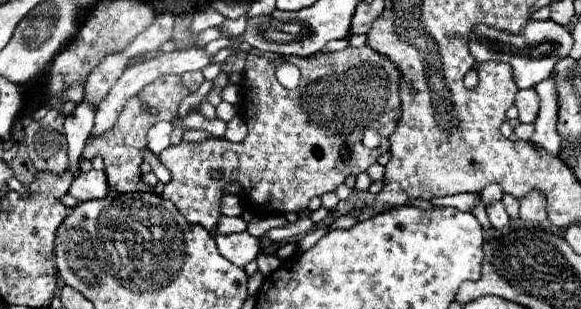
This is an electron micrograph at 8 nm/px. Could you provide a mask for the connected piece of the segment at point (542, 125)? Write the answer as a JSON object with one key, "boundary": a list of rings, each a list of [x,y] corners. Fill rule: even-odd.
{"boundary":[[[549,77],[535,85],[535,91],[541,99],[541,111],[535,119],[535,133],[531,137],[531,143],[547,149],[551,155],[559,153],[561,137],[557,131],[559,125],[559,95],[555,89],[555,79]]]}

